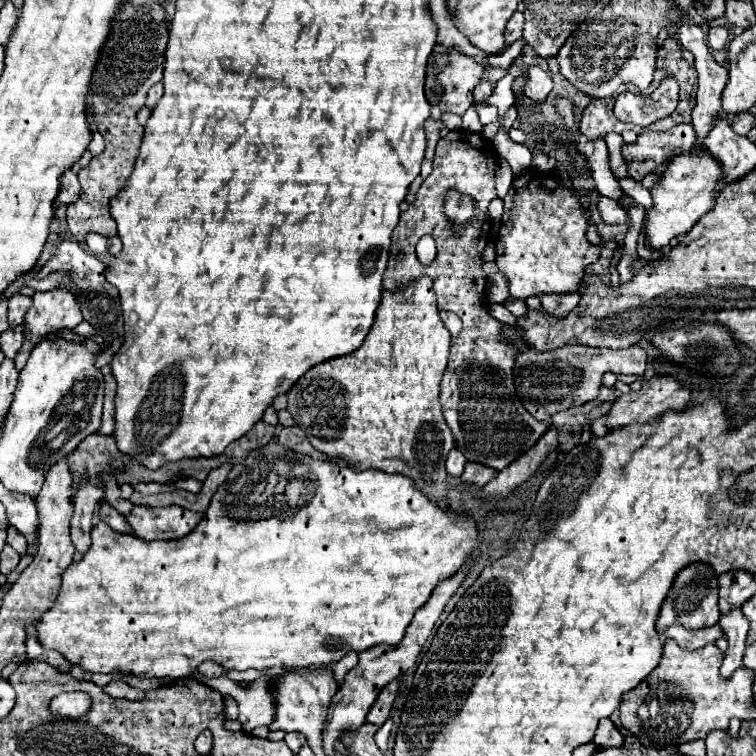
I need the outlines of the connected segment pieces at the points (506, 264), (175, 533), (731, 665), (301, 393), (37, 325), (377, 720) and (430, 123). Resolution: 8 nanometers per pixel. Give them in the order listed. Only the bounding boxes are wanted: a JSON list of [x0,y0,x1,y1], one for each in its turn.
[[497,169,599,299],[125,505,203,541],[719,609,749,677],[287,277,455,511],[25,289,81,345],[367,679,399,727],[423,117,443,161]]

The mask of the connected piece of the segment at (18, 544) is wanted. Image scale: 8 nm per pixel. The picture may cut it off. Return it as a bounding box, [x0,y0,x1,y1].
[7,527,27,555]

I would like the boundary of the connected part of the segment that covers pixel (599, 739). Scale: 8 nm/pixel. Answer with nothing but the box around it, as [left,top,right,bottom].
[593,719,623,747]

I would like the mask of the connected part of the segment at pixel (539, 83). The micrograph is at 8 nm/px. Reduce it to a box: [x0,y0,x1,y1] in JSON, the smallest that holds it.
[525,65,553,105]

